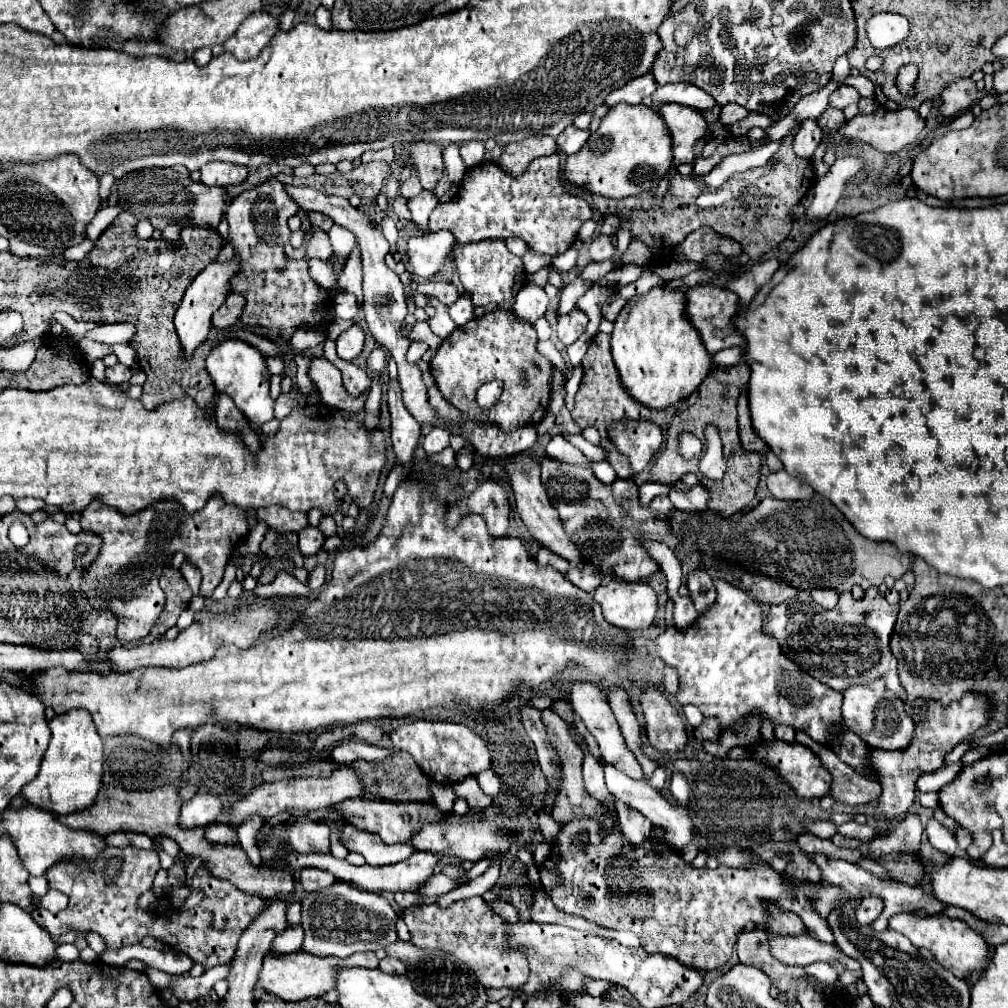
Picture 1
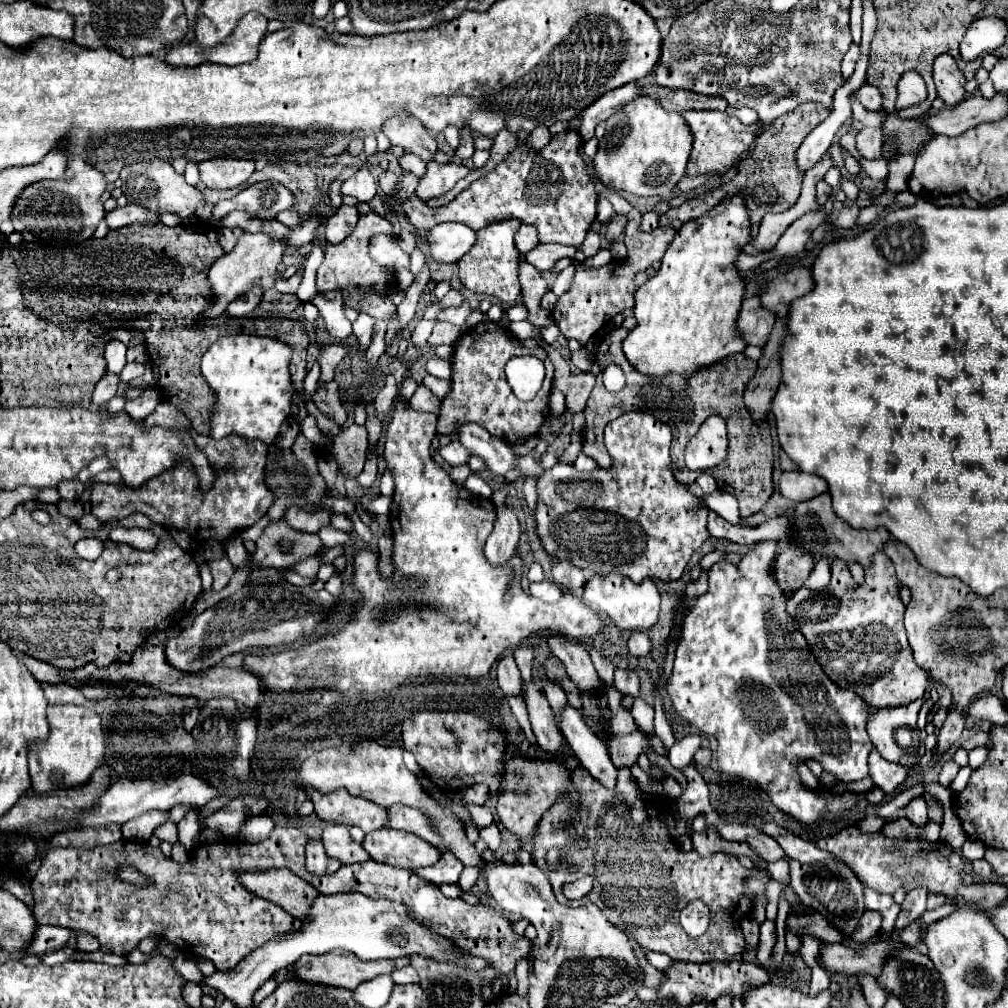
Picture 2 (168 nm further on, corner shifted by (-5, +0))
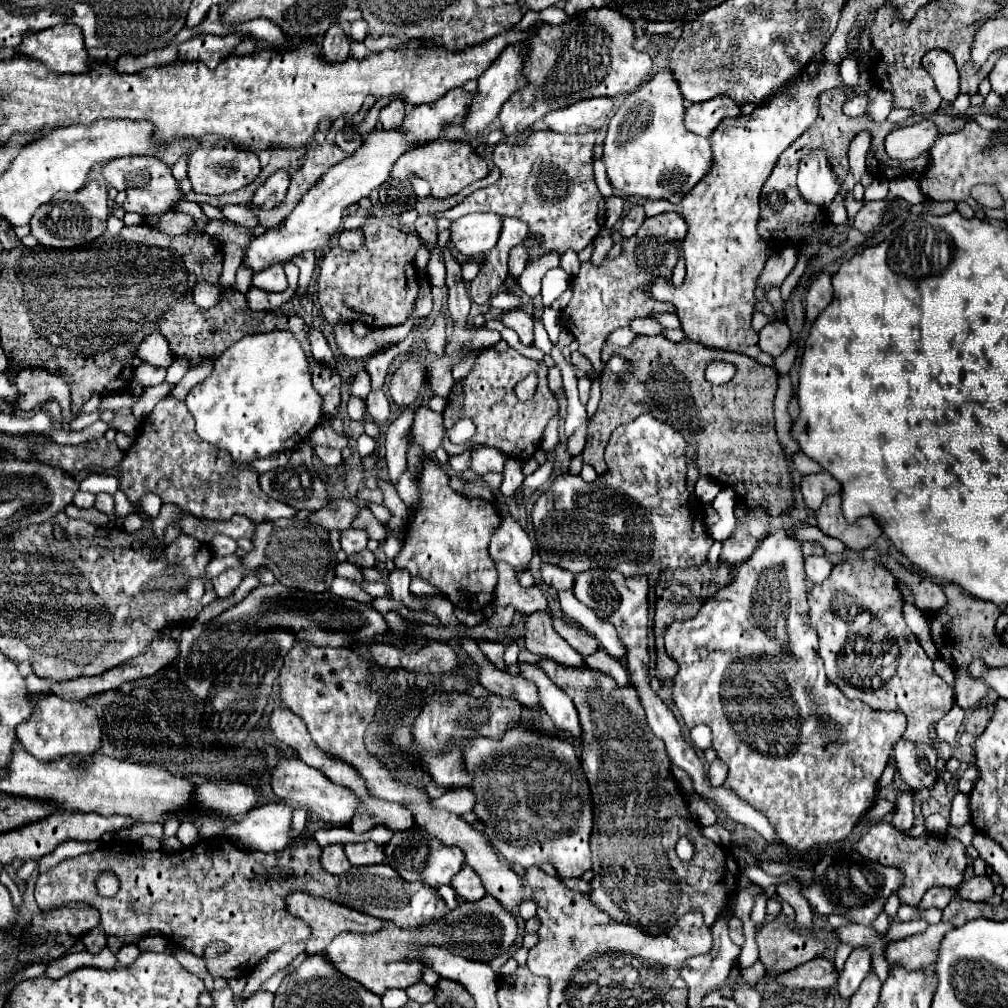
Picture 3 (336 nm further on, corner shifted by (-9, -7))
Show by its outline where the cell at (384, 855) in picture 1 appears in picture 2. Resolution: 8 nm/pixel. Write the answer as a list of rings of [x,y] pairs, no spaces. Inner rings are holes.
[[[389,827],[367,833],[361,845],[377,863],[387,863],[399,869],[427,867],[437,863],[441,857],[439,849],[425,843],[417,835]]]

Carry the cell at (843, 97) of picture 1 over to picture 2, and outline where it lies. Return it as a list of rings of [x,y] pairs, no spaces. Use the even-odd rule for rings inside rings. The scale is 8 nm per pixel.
[[[865,83],[861,89],[857,89],[853,93],[853,97],[869,111],[877,111],[881,107],[881,93],[879,93],[877,87],[873,87],[869,83]]]

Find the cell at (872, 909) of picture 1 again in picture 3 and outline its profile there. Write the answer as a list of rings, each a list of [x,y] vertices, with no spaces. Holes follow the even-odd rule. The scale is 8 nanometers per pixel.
[[[855,948],[845,962],[841,976],[839,976],[839,984],[837,984],[839,996],[843,1000],[849,1000],[855,994],[855,990],[859,988],[859,984],[867,976],[869,968],[871,968],[871,950]]]

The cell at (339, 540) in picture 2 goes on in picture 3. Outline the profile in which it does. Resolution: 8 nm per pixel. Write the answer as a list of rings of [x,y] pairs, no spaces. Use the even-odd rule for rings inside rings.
[[[349,528],[349,530],[343,530],[341,532],[341,546],[347,554],[357,554],[361,550],[367,548],[367,532],[365,530],[355,530],[355,528]]]

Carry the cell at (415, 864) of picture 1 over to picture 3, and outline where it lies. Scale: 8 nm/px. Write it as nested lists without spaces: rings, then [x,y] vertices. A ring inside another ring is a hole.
[[[465,866],[465,868],[453,878],[451,886],[453,886],[465,900],[469,900],[469,902],[477,902],[477,900],[481,900],[481,898],[487,894],[481,878],[479,878],[469,866]]]

